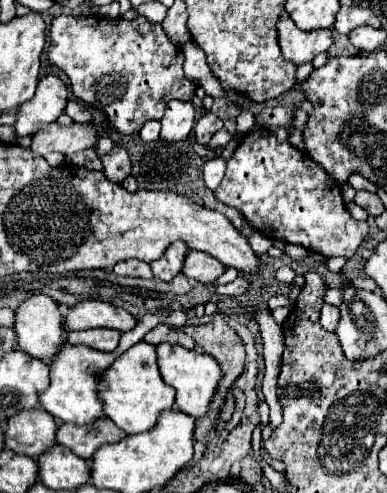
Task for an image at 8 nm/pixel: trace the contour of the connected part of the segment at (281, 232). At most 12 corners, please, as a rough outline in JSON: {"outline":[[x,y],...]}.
{"outline":[[268,128],[242,138],[214,196],[264,236],[352,258],[368,222]]}

